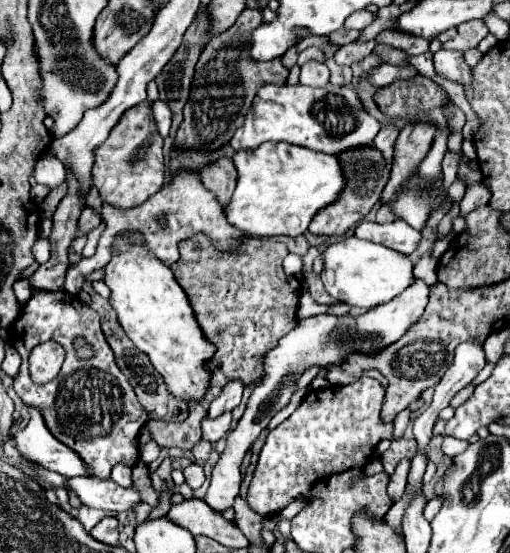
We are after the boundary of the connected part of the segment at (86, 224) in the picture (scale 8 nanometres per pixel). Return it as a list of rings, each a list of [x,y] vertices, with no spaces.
[[[86,207],[84,211],[82,211],[82,215],[80,215],[80,229],[78,229],[78,233],[76,233],[76,237],[82,237],[82,235],[88,235],[92,229],[96,229],[98,225],[100,225],[100,215],[98,213],[94,213],[94,209],[90,209],[90,207]]]

